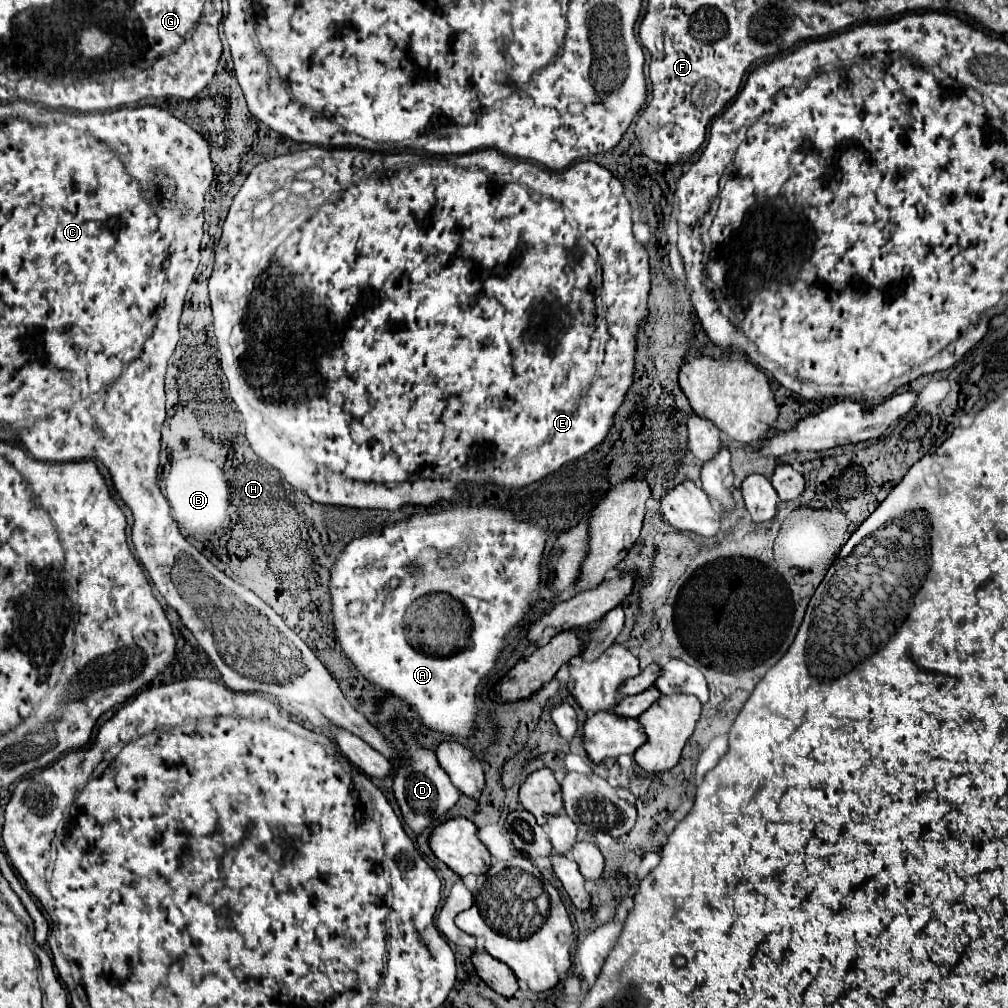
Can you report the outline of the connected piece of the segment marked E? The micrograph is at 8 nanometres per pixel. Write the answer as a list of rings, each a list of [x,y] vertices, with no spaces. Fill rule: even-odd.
[[[310,146],[310,147],[311,147],[311,148],[308,148],[308,149],[301,149],[301,150],[299,150],[299,151],[296,151],[296,152],[293,152],[293,153],[289,153],[289,154],[286,154],[286,155],[282,155],[282,156],[278,156],[278,157],[275,157],[275,158],[272,158],[272,159],[269,159],[269,160],[265,160],[265,161],[263,161],[263,162],[261,162],[261,163],[259,163],[259,164],[258,164],[258,165],[257,165],[257,166],[255,166],[255,167],[254,167],[254,168],[253,168],[253,169],[252,169],[252,170],[251,170],[251,172],[250,172],[250,174],[249,174],[249,175],[248,175],[248,176],[247,176],[247,178],[246,178],[246,181],[245,181],[245,182],[244,182],[244,184],[243,184],[243,186],[242,186],[242,187],[241,187],[241,189],[240,189],[240,190],[239,190],[239,192],[238,192],[238,193],[237,193],[237,194],[236,194],[236,196],[235,196],[235,197],[234,197],[234,199],[233,199],[233,203],[232,203],[232,205],[231,205],[231,207],[230,207],[230,209],[229,209],[229,212],[228,212],[228,215],[227,215],[227,217],[226,217],[226,219],[225,219],[225,222],[224,222],[224,224],[223,224],[223,229],[222,229],[222,235],[221,235],[221,240],[219,240],[219,242],[218,242],[218,244],[217,244],[217,248],[215,248],[215,266],[213,266],[213,274],[211,274],[211,278],[209,278],[209,281],[208,281],[208,293],[209,293],[209,298],[211,298],[211,310],[213,310],[213,326],[215,326],[215,336],[217,336],[217,352],[219,352],[219,362],[221,362],[221,368],[223,368],[223,372],[225,372],[225,376],[227,376],[227,380],[229,380],[229,392],[231,392],[231,398],[233,398],[233,402],[235,402],[235,404],[237,404],[237,408],[239,408],[239,412],[241,412],[241,414],[243,414],[243,418],[245,418],[245,428],[247,428],[247,442],[249,442],[249,444],[251,444],[251,448],[253,448],[253,452],[255,452],[255,454],[257,454],[257,456],[259,456],[259,458],[261,458],[261,460],[265,460],[265,462],[267,462],[267,464],[271,464],[271,466],[273,466],[273,468],[277,468],[277,470],[279,470],[279,472],[281,472],[281,474],[283,474],[283,478],[285,478],[285,480],[287,480],[287,482],[289,482],[289,484],[291,484],[291,486],[293,486],[293,488],[299,488],[299,490],[301,490],[301,492],[305,492],[305,494],[307,494],[307,496],[309,496],[309,498],[311,498],[311,500],[313,500],[313,502],[319,502],[319,504],[331,504],[331,506],[349,506],[349,508],[377,508],[377,510],[399,510],[399,508],[403,508],[403,506],[407,506],[407,504],[413,504],[413,506],[433,506],[433,504],[435,504],[435,502],[439,502],[439,500],[447,500],[447,502],[451,502],[451,500],[457,500],[457,498],[459,498],[459,496],[461,496],[461,490],[459,490],[459,486],[461,486],[461,484],[463,484],[463,486],[465,486],[465,490],[467,490],[467,494],[483,494],[483,492],[485,492],[485,490],[487,490],[487,486],[489,486],[489,484],[495,484],[495,486],[499,486],[499,488],[503,488],[503,490],[513,490],[513,488],[523,488],[523,486],[529,486],[529,484],[533,484],[533,482],[537,482],[537,480],[541,480],[541,478],[545,478],[545,476],[547,476],[547,474],[551,474],[551,472],[555,472],[555,470],[557,470],[557,468],[561,468],[561,466],[563,466],[563,464],[567,464],[567,462],[571,462],[571,460],[577,460],[577,458],[579,458],[579,456],[583,456],[583,454],[587,454],[587,452],[589,452],[589,450],[593,450],[593,448],[595,448],[595,446],[597,446],[597,444],[601,444],[601,440],[603,440],[603,438],[605,438],[605,436],[607,436],[607,432],[609,432],[609,428],[611,428],[611,424],[613,424],[613,416],[615,416],[615,412],[617,412],[617,410],[619,410],[619,406],[621,406],[621,402],[623,402],[623,398],[625,398],[625,394],[627,394],[627,390],[629,390],[629,386],[631,386],[631,380],[633,380],[633,364],[635,364],[635,362],[633,362],[633,358],[635,358],[635,334],[637,334],[637,328],[639,328],[639,324],[641,324],[641,322],[643,322],[643,320],[645,320],[645,318],[647,318],[647,314],[649,314],[649,312],[647,312],[647,296],[649,296],[649,256],[647,256],[647,250],[645,250],[645,246],[643,246],[643,244],[641,244],[641,242],[637,242],[637,240],[635,240],[635,236],[633,236],[633,232],[631,232],[631,206],[629,206],[629,202],[627,202],[627,198],[625,198],[625,194],[623,194],[623,186],[621,186],[621,182],[619,182],[619,180],[617,180],[617,178],[615,178],[615,176],[613,176],[613,174],[611,174],[611,172],[609,172],[609,170],[607,170],[607,168],[603,168],[603,166],[599,166],[599,164],[595,164],[595,162],[575,162],[575,164],[573,164],[573,166],[569,166],[569,168],[565,168],[565,170],[557,170],[557,172],[553,172],[553,170],[549,170],[549,168],[543,168],[543,166],[537,166],[537,164],[531,164],[531,162],[523,162],[523,160],[513,160],[513,158],[509,158],[509,156],[505,156],[505,154],[501,154],[501,152],[497,152],[497,150],[491,150],[491,148],[487,148],[487,150],[477,150],[477,151],[475,151],[475,152],[471,152],[471,153],[469,153],[469,154],[461,154],[461,155],[452,155],[452,158],[451,158],[451,157],[446,157],[446,158],[444,158],[444,159],[440,159],[440,160],[439,160],[439,158],[435,158],[435,160],[433,160],[433,158],[427,158],[427,156],[419,156],[419,154],[373,154],[373,152],[367,152],[367,150],[359,150],[359,148],[322,148],[322,147],[321,147],[321,146]],[[310,191],[314,191],[314,193],[317,193],[317,194],[318,194],[318,195],[319,195],[319,197],[320,197],[320,198],[319,198],[319,199],[320,199],[320,200],[318,200],[318,201],[309,201],[309,200],[307,200],[307,201],[306,201],[306,193],[307,193],[307,192],[310,192]]]

